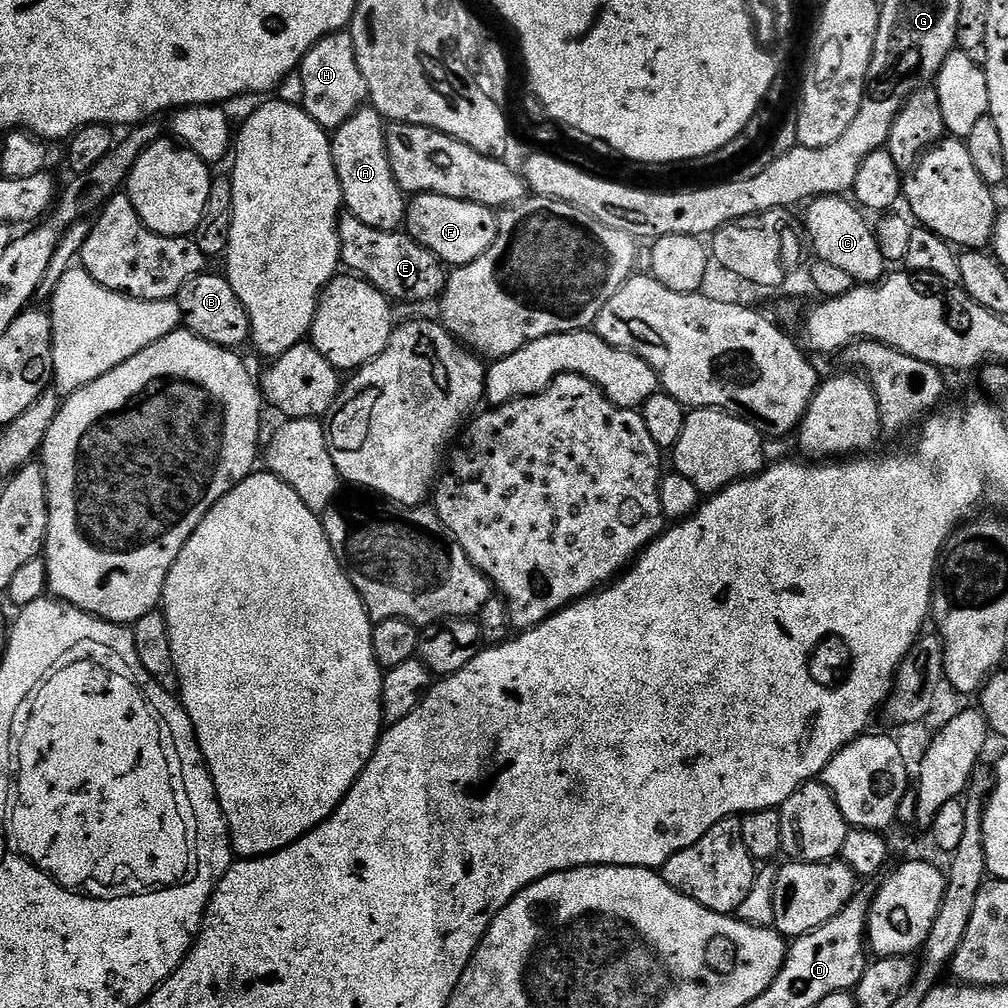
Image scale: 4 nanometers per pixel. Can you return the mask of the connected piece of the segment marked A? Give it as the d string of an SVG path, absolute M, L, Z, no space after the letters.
M371 106L362 107L341 128L335 129L330 139L347 215L366 222L366 226L374 226L374 230L397 231L406 220L406 193L392 173L384 117Z

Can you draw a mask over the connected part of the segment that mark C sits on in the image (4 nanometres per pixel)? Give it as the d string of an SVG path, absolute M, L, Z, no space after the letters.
M821 196L809 203L804 224L819 259L831 262L852 276L857 285L874 284L884 279L886 261L879 250L873 225L864 221L865 213L844 196Z

